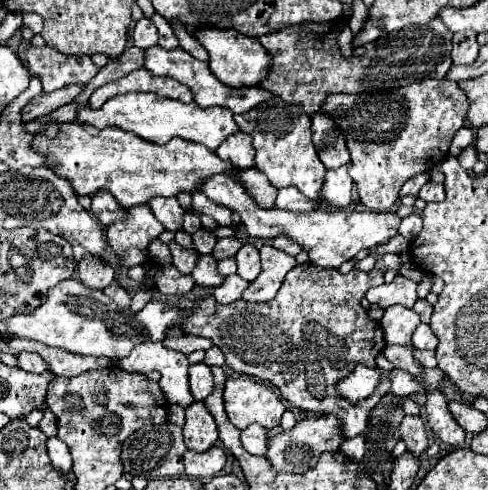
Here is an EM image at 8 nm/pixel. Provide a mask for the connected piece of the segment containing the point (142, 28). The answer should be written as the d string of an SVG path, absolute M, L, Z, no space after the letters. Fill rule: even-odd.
M141 18L133 28L133 44L139 48L151 48L157 44L157 28L149 18Z

